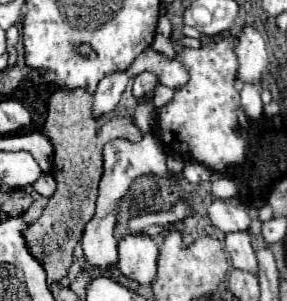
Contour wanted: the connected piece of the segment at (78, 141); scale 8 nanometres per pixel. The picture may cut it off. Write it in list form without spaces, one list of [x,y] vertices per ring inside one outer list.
[[[53,87],[49,91],[49,105],[49,117],[41,127],[41,133],[53,143],[51,175],[57,181],[57,191],[49,199],[49,205],[43,209],[41,217],[25,227],[23,235],[29,253],[45,267],[47,283],[57,283],[67,275],[73,263],[73,249],[83,235],[83,227],[95,215],[97,183],[103,173],[103,145],[109,137],[127,137],[131,141],[139,141],[143,133],[131,119],[121,119],[121,129],[101,129],[93,117],[93,95],[85,89]]]

